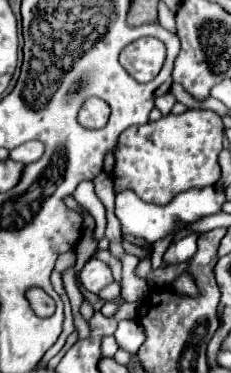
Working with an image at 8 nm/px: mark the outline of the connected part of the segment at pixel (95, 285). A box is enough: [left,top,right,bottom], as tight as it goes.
[79,258,113,294]

